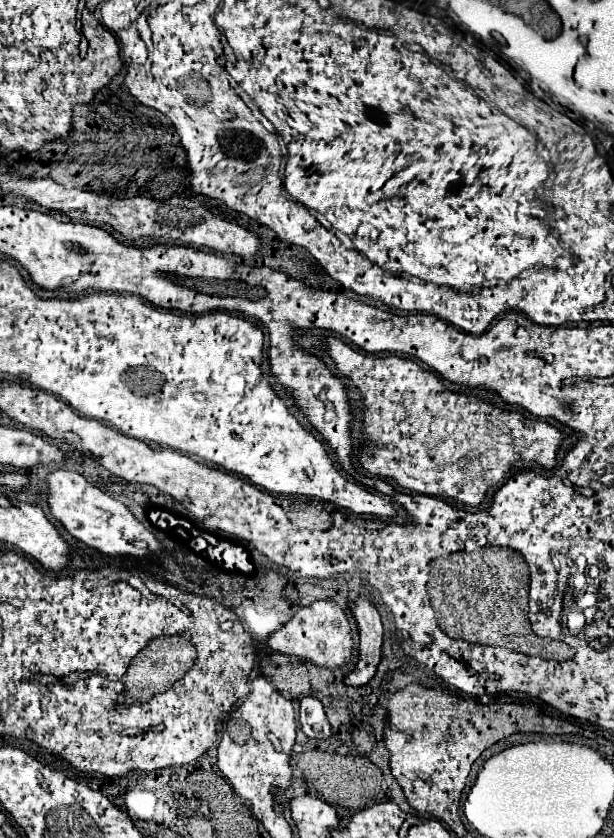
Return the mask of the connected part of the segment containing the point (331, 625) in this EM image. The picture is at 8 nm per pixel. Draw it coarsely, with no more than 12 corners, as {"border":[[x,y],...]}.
{"border":[[315,601],[269,637],[277,653],[341,669],[353,661],[349,619]]}

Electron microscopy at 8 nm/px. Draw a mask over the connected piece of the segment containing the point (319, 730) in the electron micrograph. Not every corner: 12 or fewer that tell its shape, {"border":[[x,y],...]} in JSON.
{"border":[[301,701],[301,731],[309,739],[329,739],[333,729],[321,701]]}

